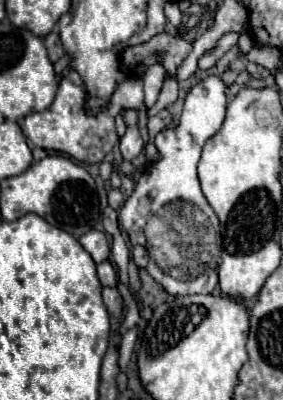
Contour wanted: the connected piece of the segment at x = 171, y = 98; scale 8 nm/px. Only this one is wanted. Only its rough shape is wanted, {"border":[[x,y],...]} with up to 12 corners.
{"border":[[166,79],[147,115],[158,114],[178,98],[178,81]]}

